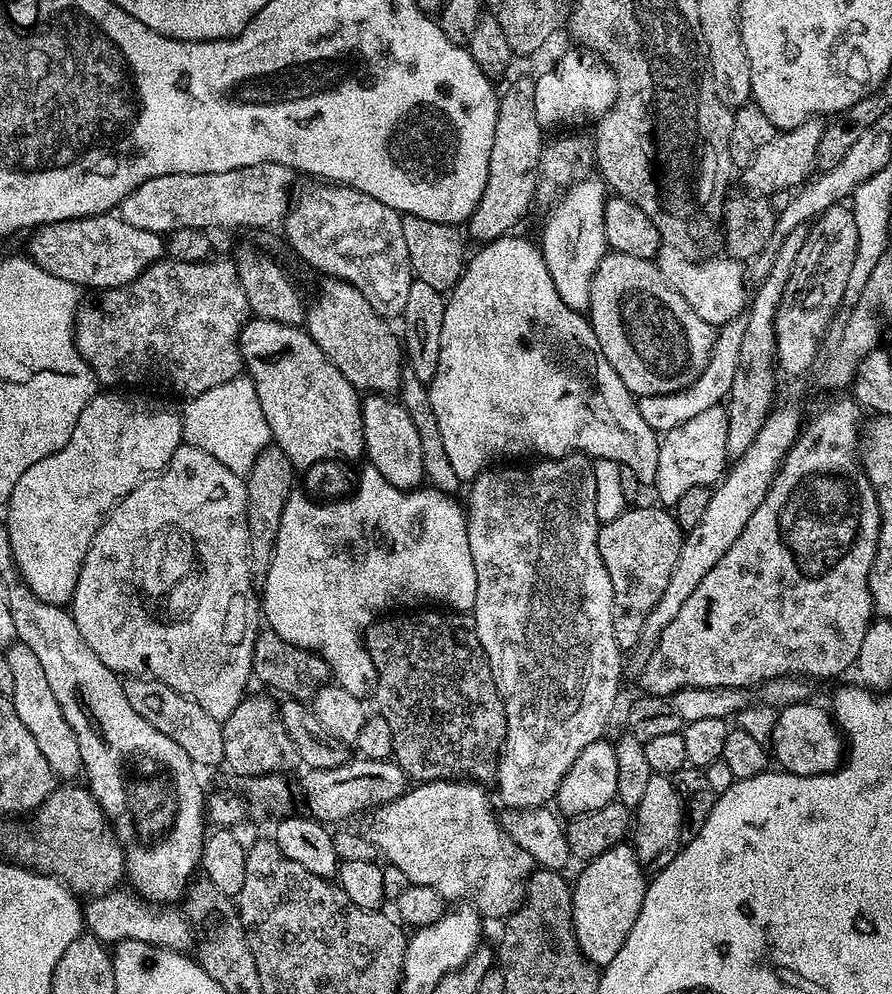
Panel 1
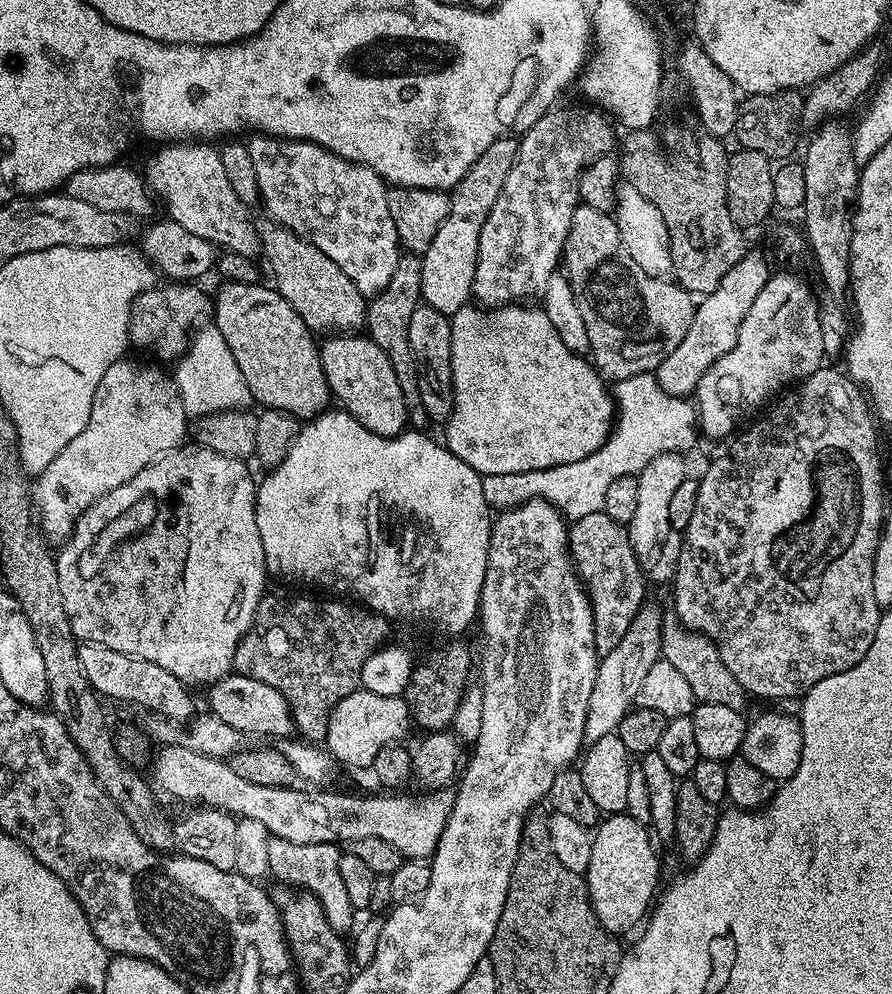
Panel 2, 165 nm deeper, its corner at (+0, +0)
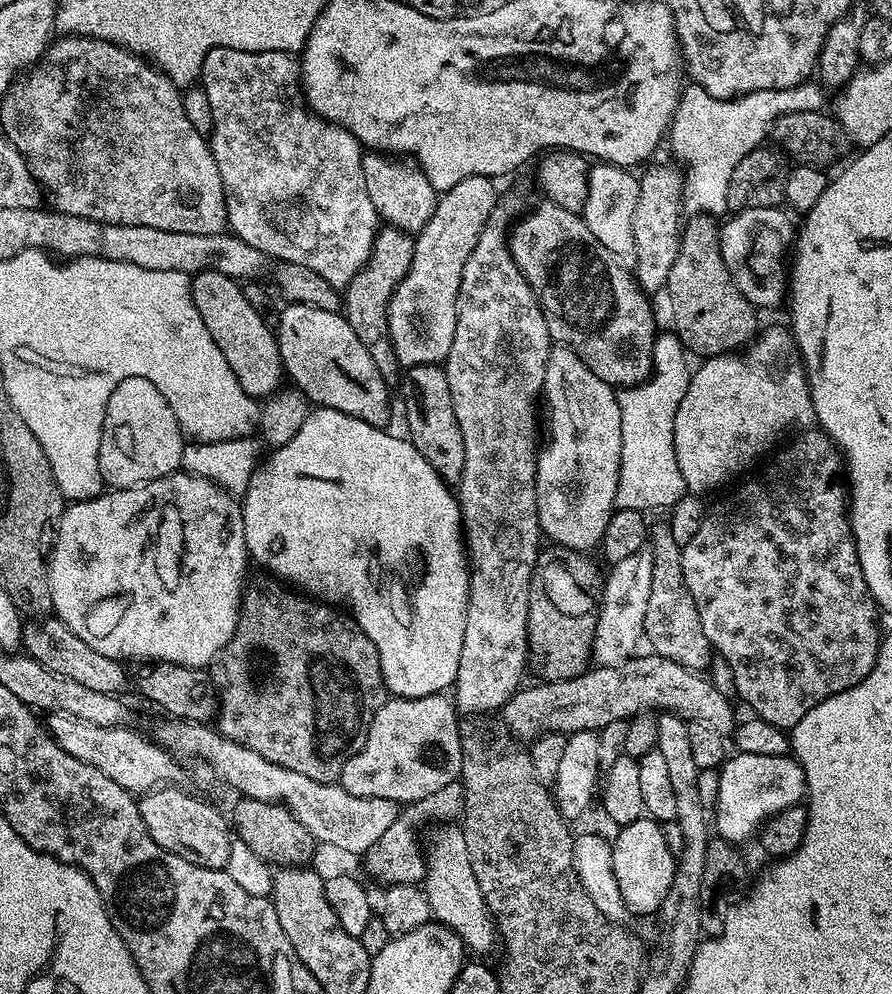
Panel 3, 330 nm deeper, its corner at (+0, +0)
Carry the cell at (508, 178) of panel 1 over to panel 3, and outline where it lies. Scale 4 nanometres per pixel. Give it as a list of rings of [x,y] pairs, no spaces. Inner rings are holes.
[[[467,176],[457,184],[445,187],[437,199],[436,209],[426,222],[426,226],[415,237],[414,262],[410,262],[410,270],[406,278],[394,290],[394,298],[390,298],[388,307],[388,337],[394,346],[394,354],[398,358],[401,369],[427,364],[443,365],[450,354],[450,346],[454,346],[454,326],[456,325],[456,303],[462,282],[462,270],[466,266],[466,258],[474,250],[490,214],[498,199],[498,191],[491,179],[486,176]]]

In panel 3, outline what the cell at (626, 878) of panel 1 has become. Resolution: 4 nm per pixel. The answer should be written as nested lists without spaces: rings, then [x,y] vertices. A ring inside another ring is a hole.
[[[641,818],[623,825],[612,840],[612,865],[614,878],[618,878],[618,890],[622,890],[624,905],[629,913],[640,916],[659,913],[670,882],[674,882],[676,856],[674,848],[668,845],[659,823],[651,818]]]

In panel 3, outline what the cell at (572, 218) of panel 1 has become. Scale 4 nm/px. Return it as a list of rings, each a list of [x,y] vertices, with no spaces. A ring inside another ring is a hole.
[[[554,346],[548,352],[546,358],[546,378],[544,379],[544,391],[542,393],[543,403],[548,403],[548,445],[539,449],[536,457],[536,509],[540,519],[540,530],[545,537],[553,541],[553,545],[562,548],[572,548],[575,552],[587,553],[601,543],[604,538],[604,531],[608,525],[608,517],[616,508],[616,491],[618,490],[618,478],[620,477],[620,455],[622,454],[622,410],[618,406],[616,397],[617,389],[607,384],[603,376],[593,365],[582,362],[574,350],[563,346]]]

